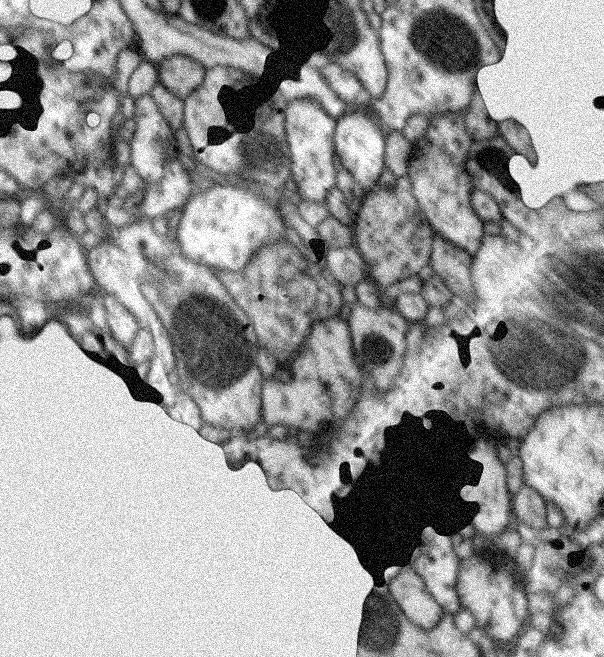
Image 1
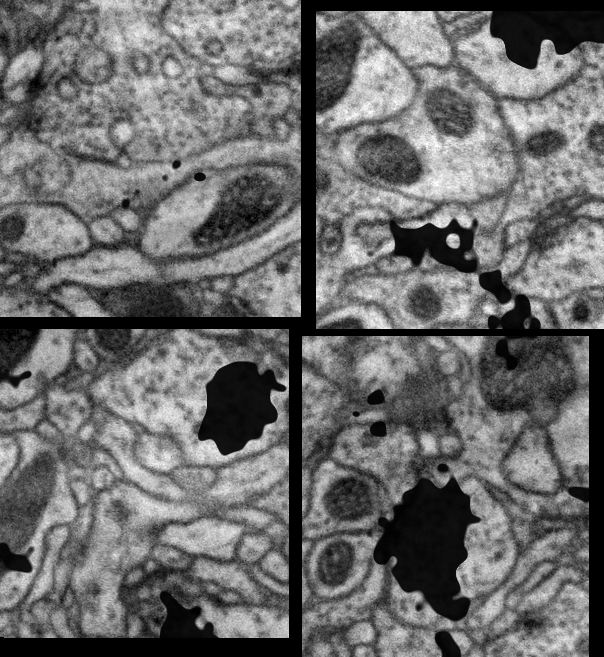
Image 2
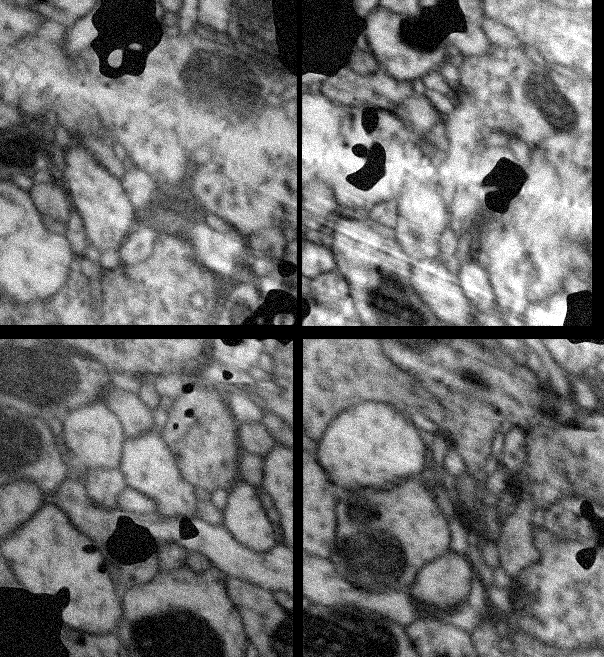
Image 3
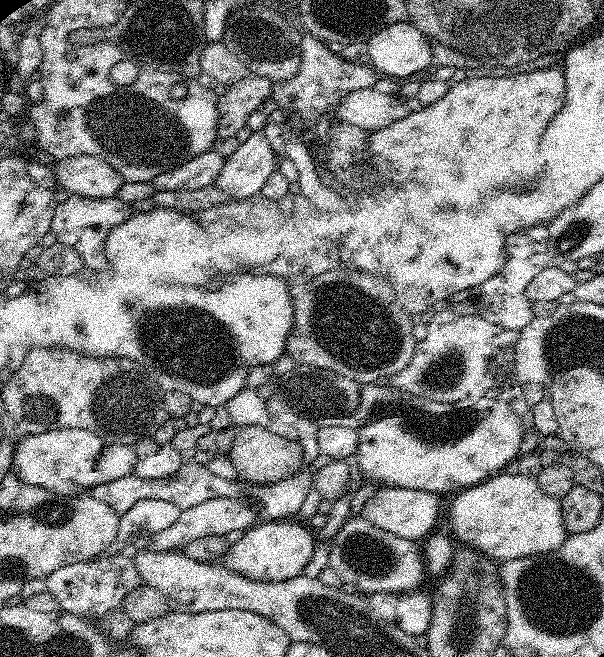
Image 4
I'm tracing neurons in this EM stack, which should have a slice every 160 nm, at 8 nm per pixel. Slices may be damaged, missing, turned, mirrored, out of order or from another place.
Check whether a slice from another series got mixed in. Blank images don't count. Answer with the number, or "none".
2

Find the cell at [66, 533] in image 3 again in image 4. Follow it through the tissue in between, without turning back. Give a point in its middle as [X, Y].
[209, 649]

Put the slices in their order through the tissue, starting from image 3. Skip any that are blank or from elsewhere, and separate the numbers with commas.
3, 1, 4

